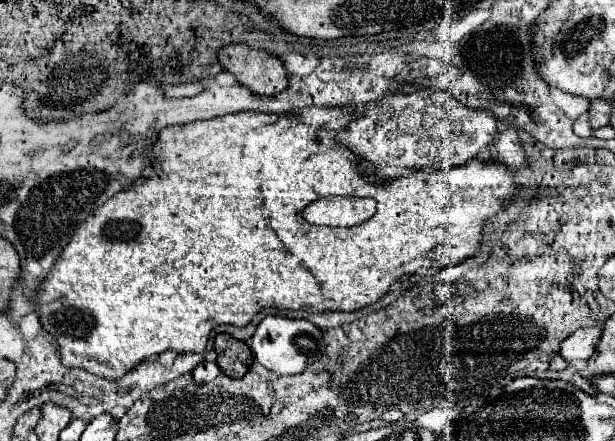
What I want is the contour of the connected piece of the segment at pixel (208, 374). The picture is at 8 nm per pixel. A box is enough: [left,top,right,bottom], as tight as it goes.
[193,362,219,384]

